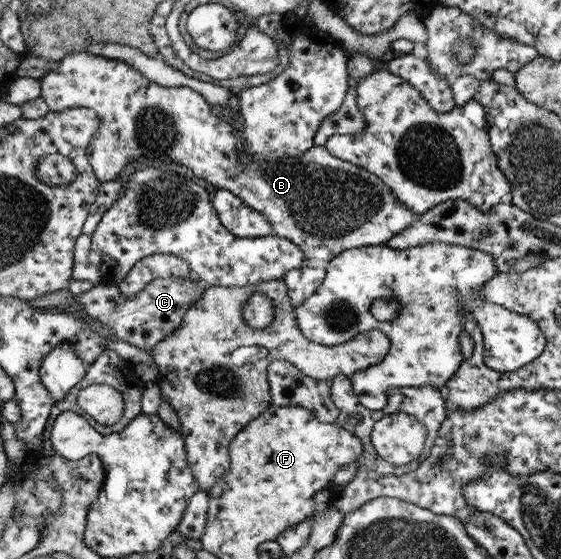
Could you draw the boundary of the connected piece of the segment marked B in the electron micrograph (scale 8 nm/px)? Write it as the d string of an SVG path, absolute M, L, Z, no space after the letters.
M78 52L76 54L69 54L68 57L62 58L60 62L42 78L42 98L46 101L50 111L64 111L66 109L77 109L78 107L84 107L90 110L97 111L97 114L101 116L101 127L97 130L96 137L93 138L92 143L88 146L87 154L89 163L93 166L93 171L96 172L98 180L100 182L108 182L117 180L120 172L122 172L132 156L146 156L146 154L160 154L160 156L170 156L176 163L180 163L185 167L192 169L194 176L202 178L204 182L208 182L214 187L218 187L219 190L230 190L234 195L242 200L242 203L253 207L254 210L260 211L269 221L273 224L274 235L280 238L289 239L290 242L296 243L301 247L303 254L306 258L306 265L309 267L326 268L329 265L329 260L333 260L338 257L345 250L353 249L361 246L370 245L384 245L390 238L396 236L402 230L408 228L414 221L418 221L420 214L414 214L410 208L402 206L397 202L397 199L392 195L389 187L378 178L375 174L363 170L361 167L355 166L353 163L345 162L344 159L337 158L336 155L330 154L326 146L313 146L309 152L304 155L299 155L297 158L286 158L283 161L258 163L255 159L252 159L249 155L246 155L243 151L238 152L238 140L236 136L232 134L231 126L227 123L224 124L222 118L216 112L206 99L199 92L188 86L174 86L174 88L160 86L160 84L153 82L152 79L146 78L137 68L130 66L129 63L120 59L106 59L100 55L93 55L92 53Z

